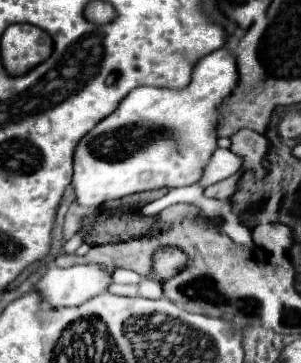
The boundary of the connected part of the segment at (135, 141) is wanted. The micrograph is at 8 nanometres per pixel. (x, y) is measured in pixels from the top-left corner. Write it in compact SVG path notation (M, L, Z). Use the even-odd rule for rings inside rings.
M218 49L200 59L192 71L192 81L184 89L154 89L140 87L130 91L118 109L102 119L76 147L74 153L74 191L76 201L84 207L102 205L106 201L122 199L132 193L158 189L158 187L184 187L200 179L204 165L218 147L216 127L220 121L220 105L230 97L238 83L236 57L228 49Z

